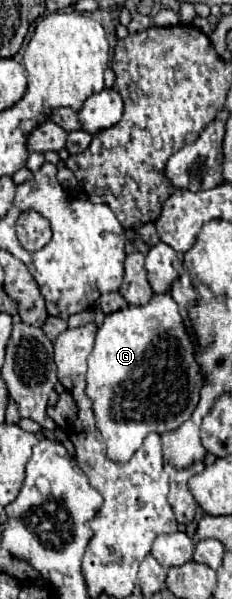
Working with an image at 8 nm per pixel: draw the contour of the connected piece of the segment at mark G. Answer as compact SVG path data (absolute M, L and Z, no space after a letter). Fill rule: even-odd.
M169 293L153 295L147 305L127 305L115 313L109 313L97 329L95 345L87 361L87 395L93 399L95 421L107 443L107 457L119 463L127 463L133 457L133 453L143 445L147 433L155 431L163 435L181 427L195 411L205 385L201 365L195 361L193 337Z

